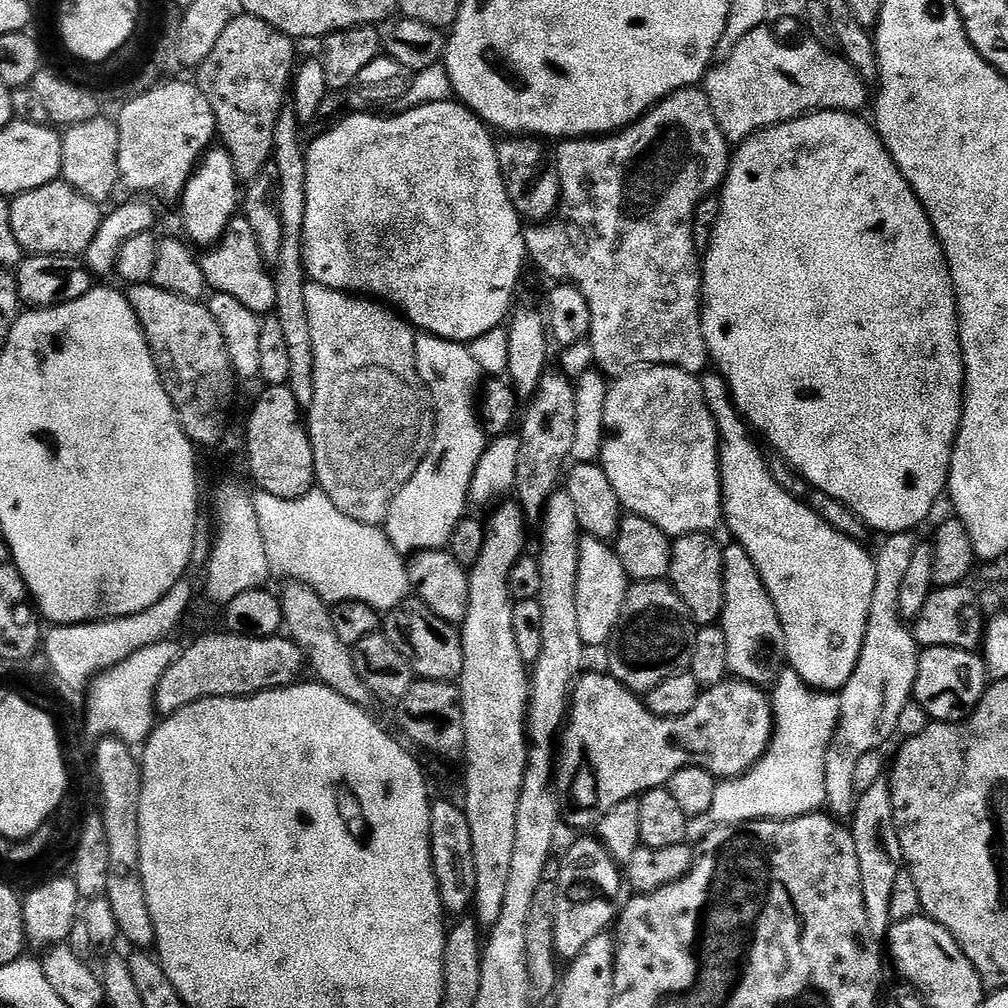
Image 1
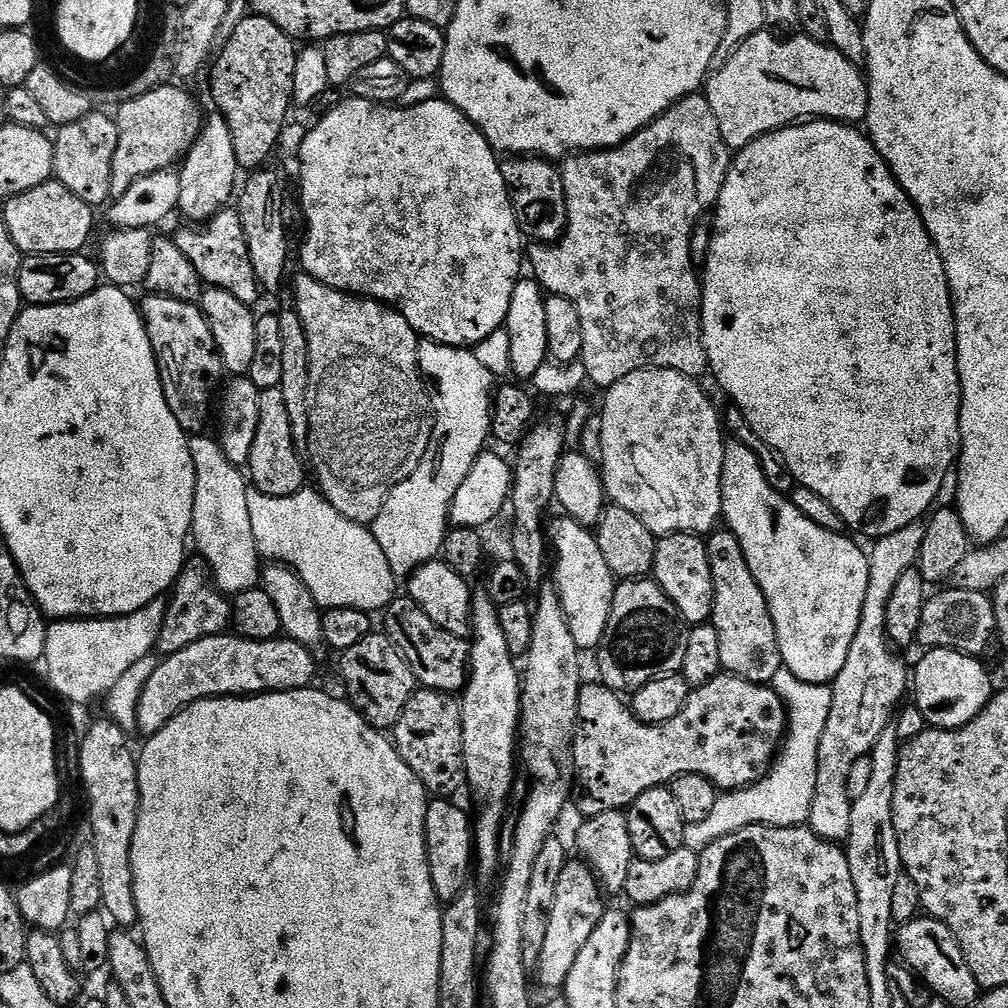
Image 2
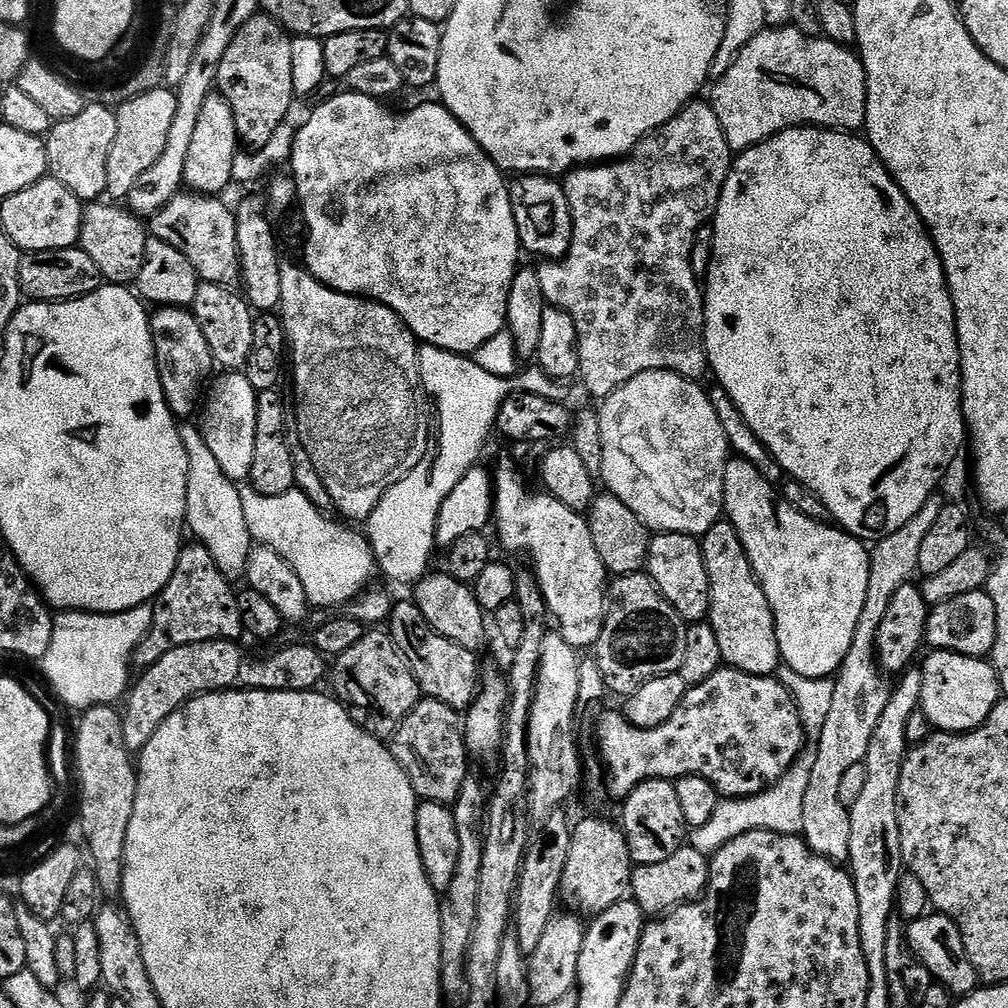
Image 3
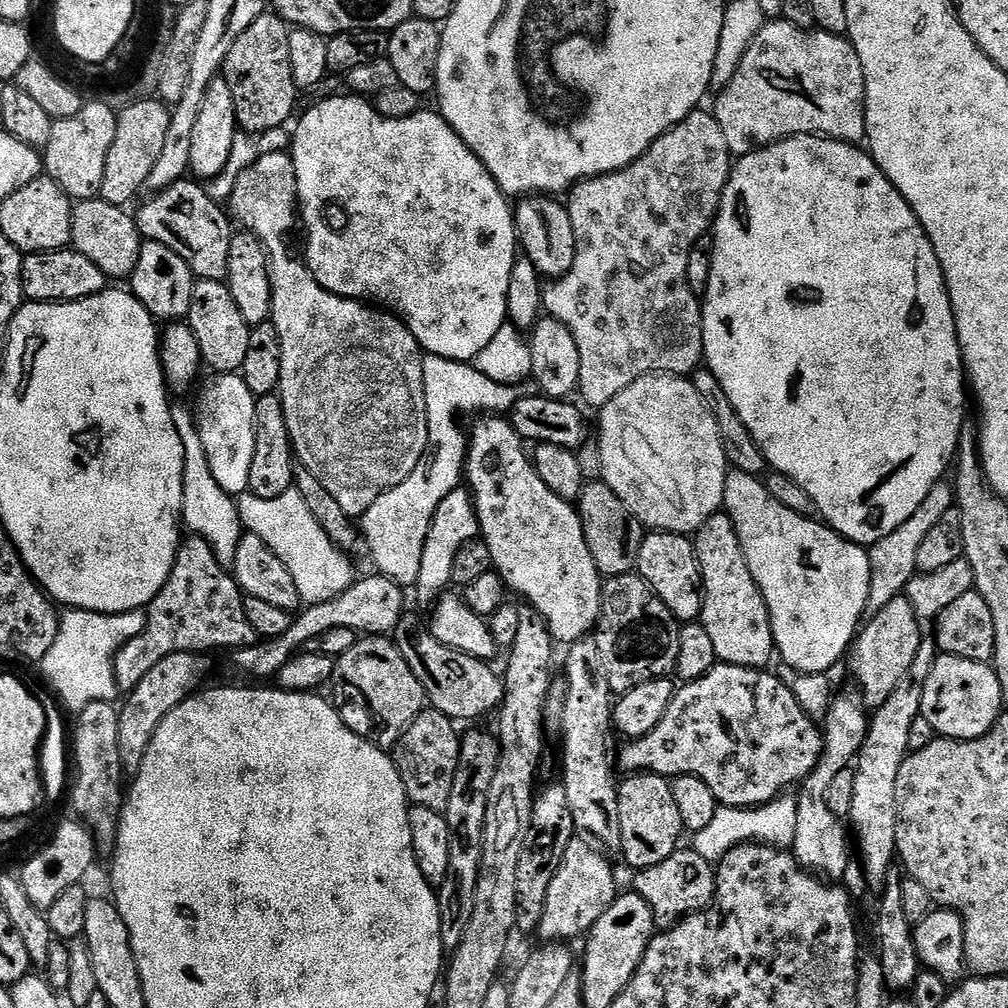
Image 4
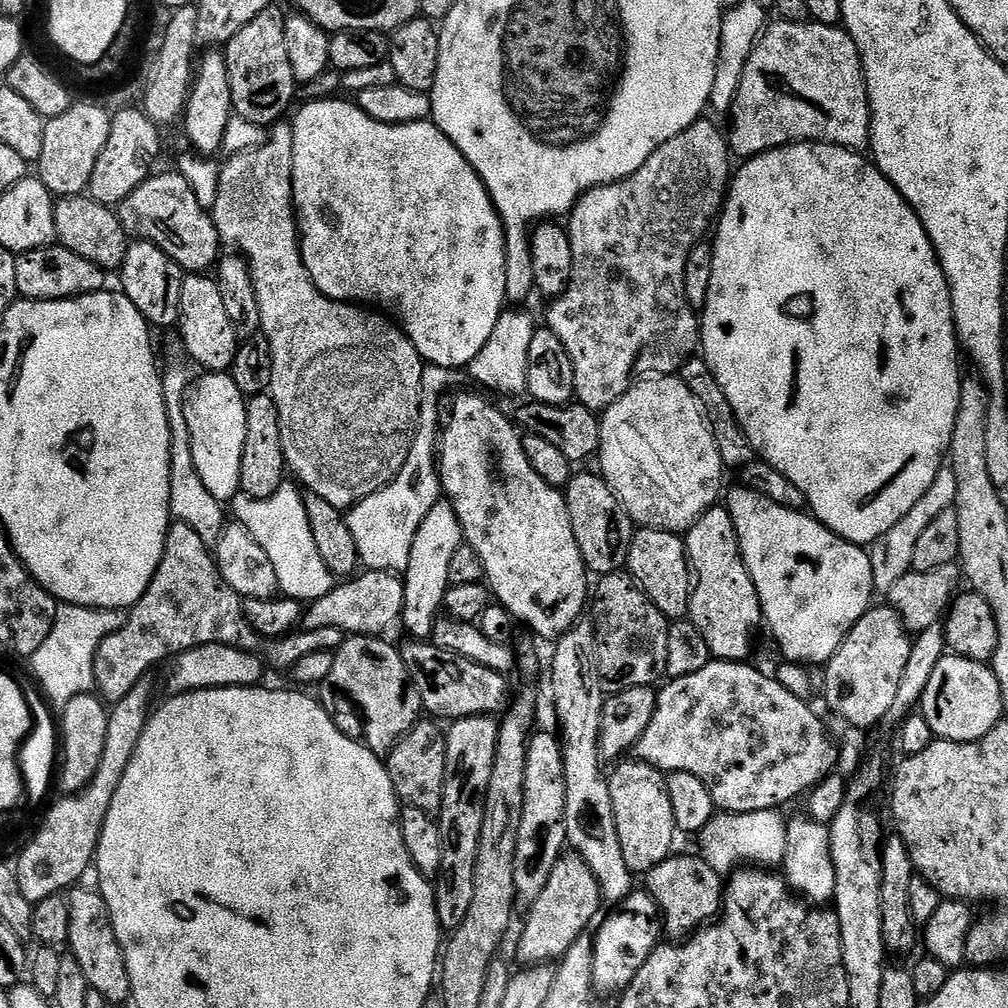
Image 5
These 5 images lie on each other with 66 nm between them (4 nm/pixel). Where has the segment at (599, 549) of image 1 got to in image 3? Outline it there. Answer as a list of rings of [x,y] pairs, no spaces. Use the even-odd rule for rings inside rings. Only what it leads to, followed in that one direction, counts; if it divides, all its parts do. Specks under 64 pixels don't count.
[[[504,464],[494,472],[494,504],[504,515],[504,520],[494,524],[498,544],[500,539],[506,551],[532,555],[530,564],[555,627],[572,648],[591,649],[602,634],[610,574],[602,558],[598,558],[587,519],[543,490],[528,492],[519,470],[512,464]]]

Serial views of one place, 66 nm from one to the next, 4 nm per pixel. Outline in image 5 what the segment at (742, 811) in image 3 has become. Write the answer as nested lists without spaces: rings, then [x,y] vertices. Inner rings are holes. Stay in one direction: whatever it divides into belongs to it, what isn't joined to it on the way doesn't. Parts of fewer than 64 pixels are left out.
[[[762,810],[761,812],[738,812],[735,814],[720,814],[713,819],[712,823],[705,826],[698,833],[700,840],[699,851],[704,860],[715,872],[731,874],[745,866],[780,866],[784,863],[786,854],[786,838],[788,837],[788,820],[780,817],[781,813],[776,810]]]

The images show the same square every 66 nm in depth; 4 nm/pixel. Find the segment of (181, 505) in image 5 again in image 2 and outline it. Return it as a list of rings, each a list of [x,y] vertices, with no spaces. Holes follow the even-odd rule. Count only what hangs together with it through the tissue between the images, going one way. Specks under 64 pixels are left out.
[[[196,434],[189,439],[188,445],[196,475],[190,536],[194,548],[196,544],[201,552],[197,553],[208,566],[212,583],[225,597],[234,598],[257,587],[262,575],[262,557],[254,542],[254,526],[250,526],[250,506],[246,506],[250,484],[237,464],[226,458],[219,439]]]

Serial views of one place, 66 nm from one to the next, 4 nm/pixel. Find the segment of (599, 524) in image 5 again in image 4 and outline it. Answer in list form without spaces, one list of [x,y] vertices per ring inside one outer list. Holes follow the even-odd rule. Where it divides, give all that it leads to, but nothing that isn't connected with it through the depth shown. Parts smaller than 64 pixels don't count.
[[[596,478],[593,484],[592,481],[585,483],[580,491],[578,511],[586,534],[586,546],[590,546],[590,554],[601,577],[629,575],[635,569],[638,550],[646,535],[644,525],[632,517],[622,498],[618,498],[618,494],[614,494],[614,490],[610,490],[610,486],[600,478]]]

